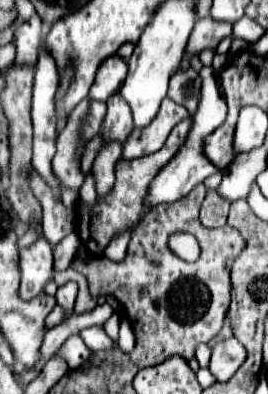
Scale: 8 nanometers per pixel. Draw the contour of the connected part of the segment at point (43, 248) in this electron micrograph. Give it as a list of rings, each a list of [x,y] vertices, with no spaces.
[[[39,236],[39,240],[33,246],[23,248],[19,252],[19,270],[21,298],[37,298],[45,290],[45,284],[53,278],[53,248],[43,236]]]

